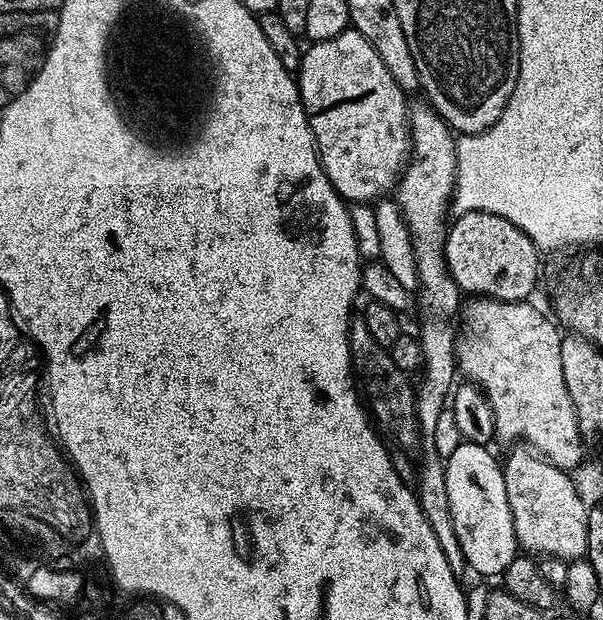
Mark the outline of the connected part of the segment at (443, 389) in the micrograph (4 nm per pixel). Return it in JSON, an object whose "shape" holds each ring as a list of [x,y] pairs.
{"shape":[[[412,104],[409,109],[409,120],[411,122],[411,152],[409,160],[402,173],[399,174],[398,182],[393,190],[393,200],[399,205],[399,211],[407,231],[411,235],[411,246],[415,252],[415,274],[419,277],[419,287],[417,290],[417,309],[423,312],[423,321],[417,330],[419,346],[423,352],[423,363],[421,374],[423,378],[417,381],[415,390],[416,419],[419,421],[419,435],[422,438],[421,445],[425,449],[419,457],[419,485],[417,491],[420,496],[443,493],[445,489],[445,471],[447,470],[445,458],[437,455],[433,449],[433,430],[437,428],[437,419],[441,411],[448,408],[449,398],[453,392],[453,386],[457,381],[457,362],[455,360],[455,347],[457,335],[451,331],[451,325],[447,320],[451,316],[458,314],[461,309],[461,291],[457,283],[449,275],[443,248],[449,228],[449,210],[451,208],[451,196],[455,193],[455,172],[461,163],[461,158],[455,150],[457,140],[456,134],[450,125],[431,108],[430,104]]]}

